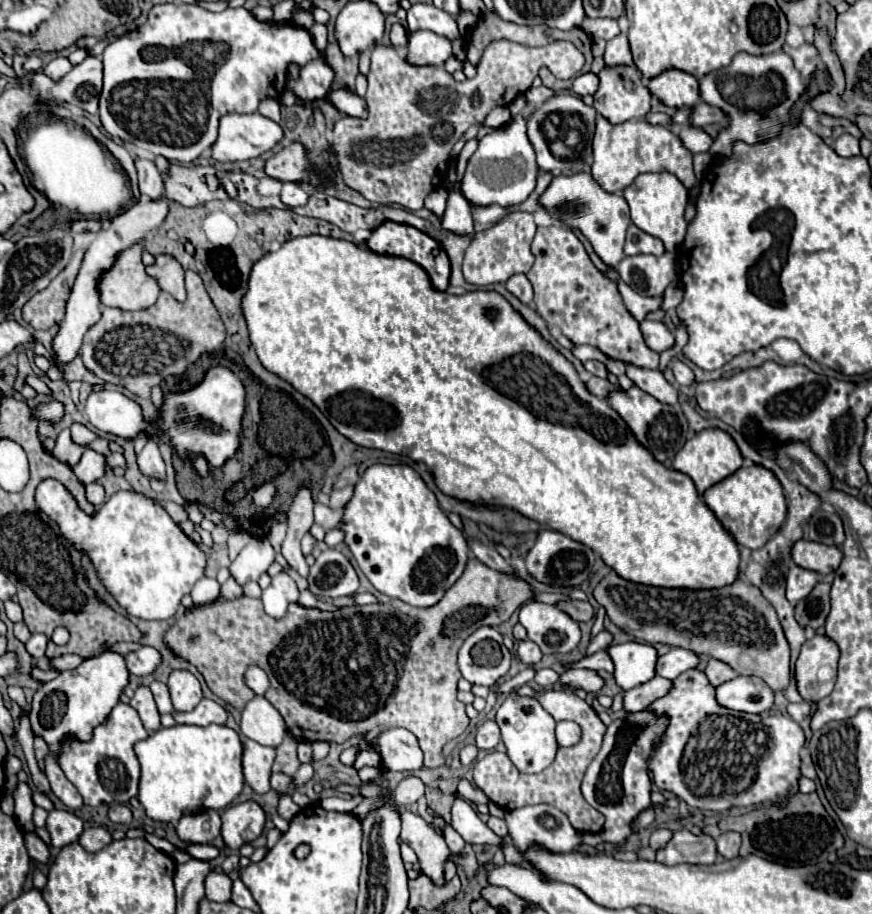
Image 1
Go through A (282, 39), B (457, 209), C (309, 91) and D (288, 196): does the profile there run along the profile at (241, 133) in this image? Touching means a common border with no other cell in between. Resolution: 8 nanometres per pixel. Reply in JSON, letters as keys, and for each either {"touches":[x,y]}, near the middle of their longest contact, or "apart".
{"A":{"touches":[222,117]},"B":"apart","C":"apart","D":"apart"}

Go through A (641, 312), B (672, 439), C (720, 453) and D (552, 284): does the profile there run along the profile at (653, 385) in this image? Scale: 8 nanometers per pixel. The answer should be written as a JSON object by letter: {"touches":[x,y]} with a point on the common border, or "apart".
{"A":"apart","B":{"touches":[655,397]},"C":"apart","D":{"touches":[642,367]}}

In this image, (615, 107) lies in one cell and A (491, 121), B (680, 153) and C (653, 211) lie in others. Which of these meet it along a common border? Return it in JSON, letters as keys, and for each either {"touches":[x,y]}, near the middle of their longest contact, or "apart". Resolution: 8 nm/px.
{"A":"apart","B":{"touches":[618,123]},"C":"apart"}

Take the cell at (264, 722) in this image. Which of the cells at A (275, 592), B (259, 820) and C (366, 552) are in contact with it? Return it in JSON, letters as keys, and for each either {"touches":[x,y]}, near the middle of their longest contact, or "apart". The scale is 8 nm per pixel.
{"A":"apart","B":"apart","C":"apart"}

